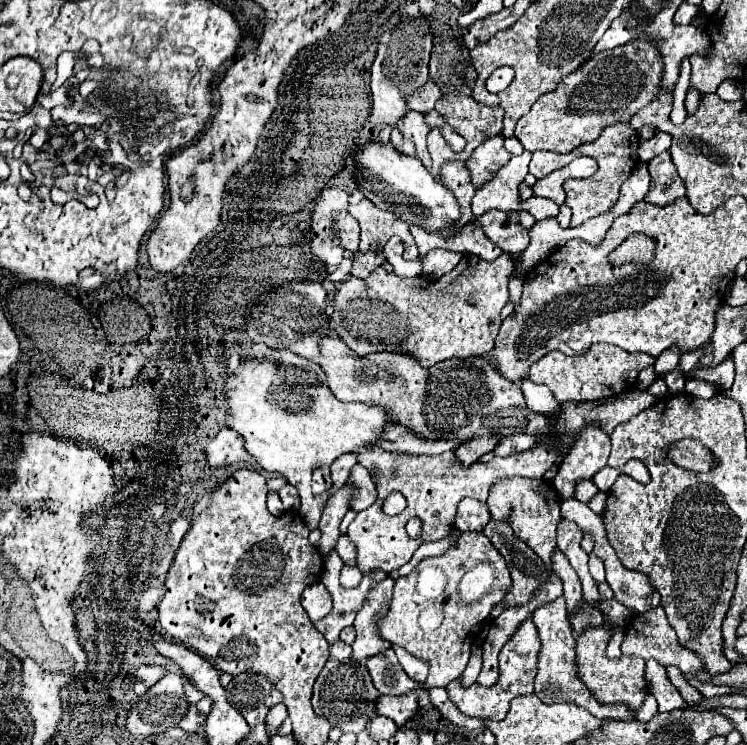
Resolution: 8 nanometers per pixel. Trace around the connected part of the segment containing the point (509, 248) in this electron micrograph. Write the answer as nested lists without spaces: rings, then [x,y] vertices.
[[[486,213],[478,223],[484,227],[486,237],[506,253],[520,255],[530,243],[528,231],[522,229],[516,213]]]

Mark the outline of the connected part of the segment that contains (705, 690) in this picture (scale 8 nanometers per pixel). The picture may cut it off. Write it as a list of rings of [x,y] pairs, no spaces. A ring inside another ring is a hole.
[[[683,675],[688,683],[695,687],[706,698],[712,698],[715,696],[725,695],[725,693],[730,693],[730,689],[728,687],[704,683],[692,675]]]

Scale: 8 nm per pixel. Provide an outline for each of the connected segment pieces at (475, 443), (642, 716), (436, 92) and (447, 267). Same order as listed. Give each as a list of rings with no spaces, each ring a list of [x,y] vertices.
[[[474,437],[474,439],[466,441],[466,443],[462,443],[454,453],[456,453],[458,461],[460,461],[464,467],[470,467],[470,465],[474,465],[484,453],[492,451],[496,443],[498,443],[498,441],[496,441],[494,437]]]
[[[648,693],[648,697],[644,699],[642,707],[638,709],[638,719],[640,719],[640,721],[650,721],[656,713],[658,713],[656,699],[654,699],[654,695],[650,695],[650,693]]]
[[[428,81],[422,89],[418,89],[414,95],[410,95],[406,99],[406,105],[410,111],[418,111],[418,113],[428,113],[434,109],[434,103],[440,97],[440,89],[436,87],[436,83]]]
[[[446,249],[428,251],[424,259],[424,271],[428,275],[446,275],[458,265],[458,259],[462,259],[462,253],[452,253]]]

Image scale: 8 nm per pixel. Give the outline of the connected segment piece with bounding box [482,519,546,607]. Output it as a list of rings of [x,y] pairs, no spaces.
[[[490,519],[482,533],[506,559],[512,577],[512,587],[504,597],[502,607],[524,605],[534,595],[534,589],[546,581],[546,565],[538,561],[538,555],[524,541],[514,537],[508,521]]]

